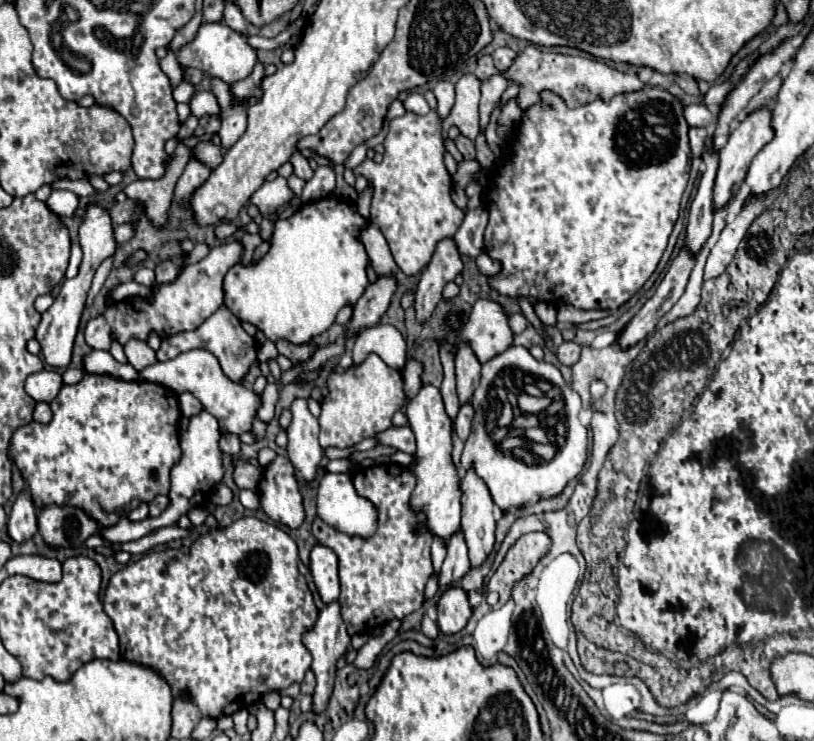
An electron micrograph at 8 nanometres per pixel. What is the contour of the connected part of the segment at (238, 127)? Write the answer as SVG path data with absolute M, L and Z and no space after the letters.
M212 78L212 92L218 96L221 107L221 127L218 132L222 148L228 150L246 130L246 104L234 100L228 84L218 78Z

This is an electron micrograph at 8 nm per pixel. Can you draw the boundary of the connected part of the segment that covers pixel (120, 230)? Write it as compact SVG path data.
M128 222L122 224L122 226L118 226L118 228L114 230L114 240L116 240L116 244L128 242L132 236L134 236L134 230L132 230L132 226L130 226Z

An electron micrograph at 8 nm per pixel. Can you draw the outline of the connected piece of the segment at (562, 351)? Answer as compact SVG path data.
M562 342L562 346L558 348L556 356L558 356L558 360L564 366L572 366L580 358L580 344L576 344L576 342Z

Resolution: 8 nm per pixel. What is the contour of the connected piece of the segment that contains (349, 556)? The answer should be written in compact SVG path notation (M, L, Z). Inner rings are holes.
M376 464L372 468L362 468L352 476L354 488L358 496L366 498L372 502L372 506L378 512L378 528L372 536L362 538L362 536L350 536L334 526L326 524L318 516L312 522L312 534L318 542L324 546L330 546L340 562L340 602L342 602L342 618L346 622L346 630L350 636L354 634L366 634L372 632L376 626L384 626L396 618L404 618L410 612L418 610L424 602L424 586L434 572L432 560L430 560L430 544L432 544L432 534L430 528L426 526L426 512L424 510L414 510L410 506L410 498L416 486L414 472L410 468L402 468L398 464Z

